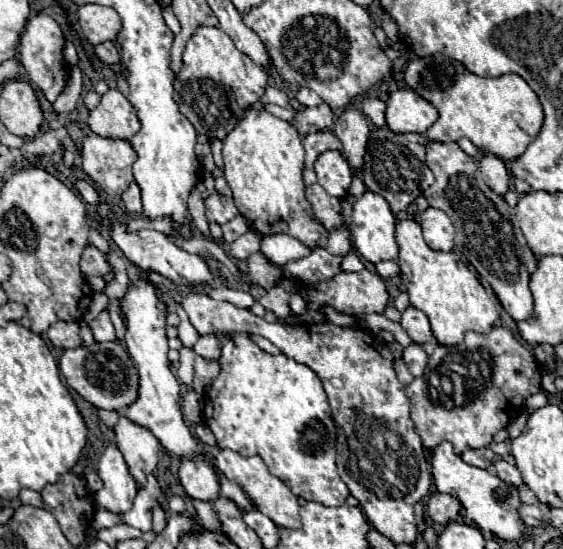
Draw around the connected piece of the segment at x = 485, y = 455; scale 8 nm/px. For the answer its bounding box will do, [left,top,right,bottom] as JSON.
[460,447,494,469]

